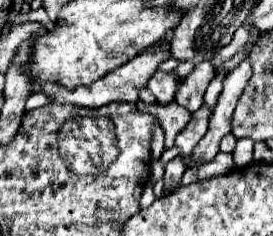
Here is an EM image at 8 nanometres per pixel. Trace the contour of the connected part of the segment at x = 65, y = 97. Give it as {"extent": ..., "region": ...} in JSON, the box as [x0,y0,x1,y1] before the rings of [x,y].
{"extent":[41,49,169,107],"region":[[[169,49],[163,55],[159,55],[159,51],[143,51],[135,59],[127,61],[125,65],[117,67],[115,71],[109,71],[103,79],[97,79],[91,85],[79,85],[75,89],[67,89],[65,85],[61,85],[57,81],[45,81],[43,87],[41,87],[41,93],[45,93],[51,103],[71,103],[71,105],[77,105],[77,107],[103,107],[111,101],[133,103],[133,101],[139,99],[137,91],[147,85],[147,79],[151,79],[151,75],[157,71],[157,65],[165,59],[169,59]]]}

